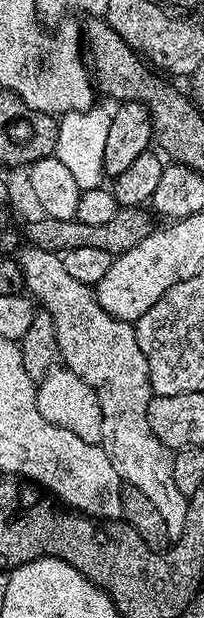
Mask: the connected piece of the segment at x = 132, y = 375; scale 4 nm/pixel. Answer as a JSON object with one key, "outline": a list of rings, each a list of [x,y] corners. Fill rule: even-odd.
{"outline":[[[28,245],[18,254],[18,260],[24,272],[25,290],[35,298],[39,308],[54,319],[60,361],[67,368],[73,369],[82,379],[86,379],[86,383],[90,383],[90,387],[94,387],[98,395],[98,403],[102,407],[102,444],[110,463],[114,463],[114,471],[118,471],[124,485],[138,487],[138,491],[148,496],[150,503],[154,503],[154,507],[162,514],[162,519],[166,523],[169,538],[180,537],[186,527],[188,498],[182,491],[178,491],[178,486],[174,483],[173,450],[167,449],[162,439],[158,439],[158,435],[154,435],[150,427],[148,408],[154,394],[146,355],[142,355],[142,347],[138,347],[135,324],[108,314],[97,303],[93,286],[78,283],[78,279],[73,279],[68,274],[61,254],[40,249],[37,245]]]}

